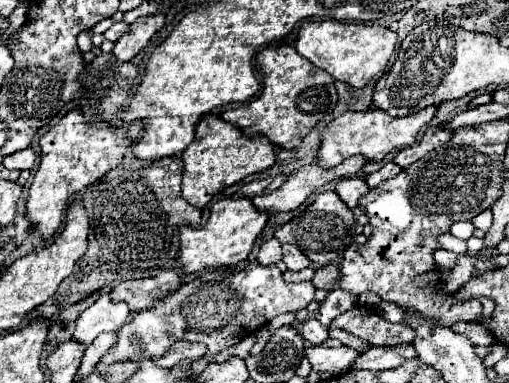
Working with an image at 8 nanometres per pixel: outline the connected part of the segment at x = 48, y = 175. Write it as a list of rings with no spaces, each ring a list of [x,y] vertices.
[[[78,108],[70,110],[56,126],[40,136],[42,160],[38,172],[34,174],[34,184],[28,190],[26,208],[30,222],[42,232],[44,240],[48,240],[62,224],[70,196],[116,168],[122,162],[128,146],[130,138],[126,128],[116,128],[104,120],[84,122],[84,116]]]

